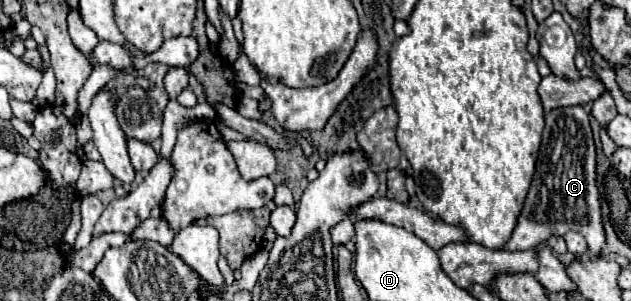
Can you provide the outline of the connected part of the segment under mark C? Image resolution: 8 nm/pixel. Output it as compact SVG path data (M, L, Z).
M582 106L554 108L546 112L536 174L518 218L518 226L504 250L530 250L546 242L550 236L562 236L568 230L580 232L586 238L592 256L602 252L606 232L602 226L600 192L596 188L596 148L588 114Z

